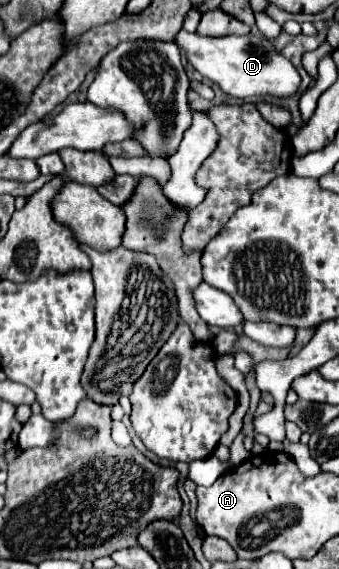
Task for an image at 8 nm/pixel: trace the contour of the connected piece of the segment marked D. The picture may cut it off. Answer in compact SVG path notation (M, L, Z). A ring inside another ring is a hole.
M181 30L177 34L177 46L187 52L193 68L211 78L225 94L233 98L251 98L251 96L275 96L291 98L301 86L301 76L297 68L275 50L271 40L255 34L245 36L223 36L223 38L205 38L199 34L189 34Z

